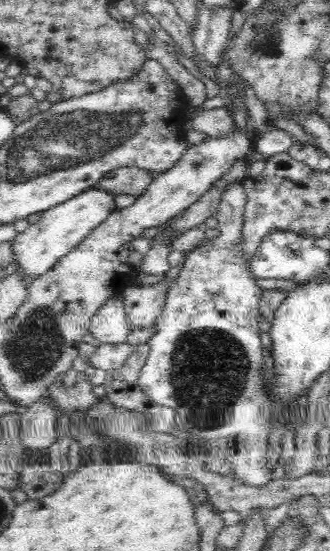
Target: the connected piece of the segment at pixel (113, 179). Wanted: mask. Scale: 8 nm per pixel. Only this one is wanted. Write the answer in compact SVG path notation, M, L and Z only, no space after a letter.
M123 167L105 173L95 184L97 188L114 192L114 194L131 194L141 196L148 184L158 175L156 171L143 170L137 167Z

